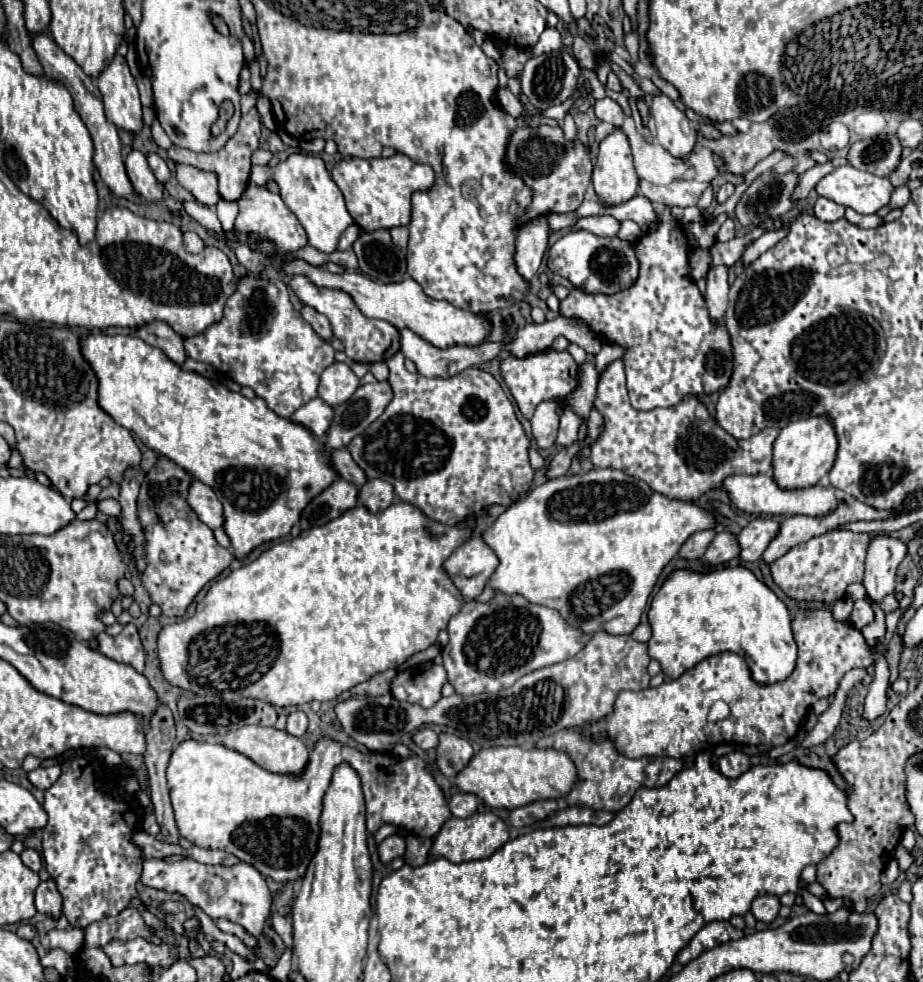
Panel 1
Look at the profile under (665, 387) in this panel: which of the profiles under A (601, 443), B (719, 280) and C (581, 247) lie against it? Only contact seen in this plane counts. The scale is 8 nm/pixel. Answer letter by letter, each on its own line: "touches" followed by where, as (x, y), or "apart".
A: touches (653, 407)
B: touches (708, 312)
C: touches (619, 291)

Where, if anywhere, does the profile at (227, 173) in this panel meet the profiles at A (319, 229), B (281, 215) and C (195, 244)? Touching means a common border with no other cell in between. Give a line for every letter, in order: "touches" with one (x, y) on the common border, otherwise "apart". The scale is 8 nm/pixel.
A: touches (249, 172)
B: touches (243, 191)
C: apart

